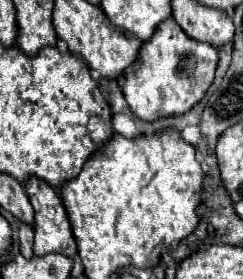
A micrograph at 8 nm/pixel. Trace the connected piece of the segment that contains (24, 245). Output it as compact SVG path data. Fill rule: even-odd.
M21 223L19 225L19 251L21 251L21 255L31 257L33 255L31 247L33 247L33 227L27 223Z

